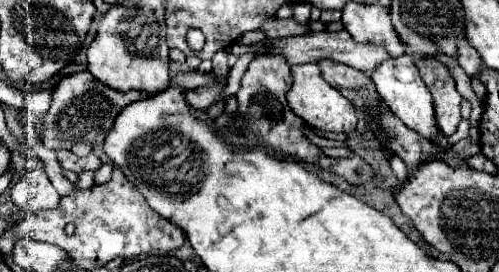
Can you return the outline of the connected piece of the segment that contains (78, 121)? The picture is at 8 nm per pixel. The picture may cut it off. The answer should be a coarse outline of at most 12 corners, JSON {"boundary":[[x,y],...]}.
{"boundary":[[89,71],[53,91],[41,141],[93,143],[123,107],[153,95],[115,91]]}

